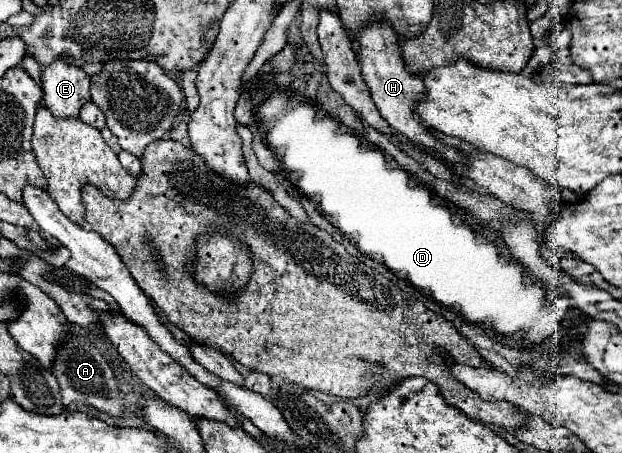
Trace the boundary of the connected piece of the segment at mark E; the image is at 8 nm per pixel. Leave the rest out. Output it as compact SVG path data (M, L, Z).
M64 56L52 60L52 64L42 66L42 90L44 104L54 116L78 116L84 102L88 102L90 76L76 64L68 64Z

